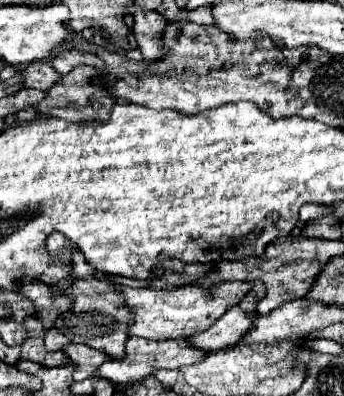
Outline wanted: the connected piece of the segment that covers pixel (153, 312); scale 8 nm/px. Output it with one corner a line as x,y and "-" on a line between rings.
229,281
217,287
213,295
205,295
195,285
185,285
177,289
149,289
149,287
125,287
121,285
123,303
133,313
135,323
129,325
127,335
133,337
145,337
145,339
177,339
185,335
193,335
193,331
207,327
211,319
217,319
217,315
223,315
225,309
237,305
245,293
251,289
249,283
241,281

